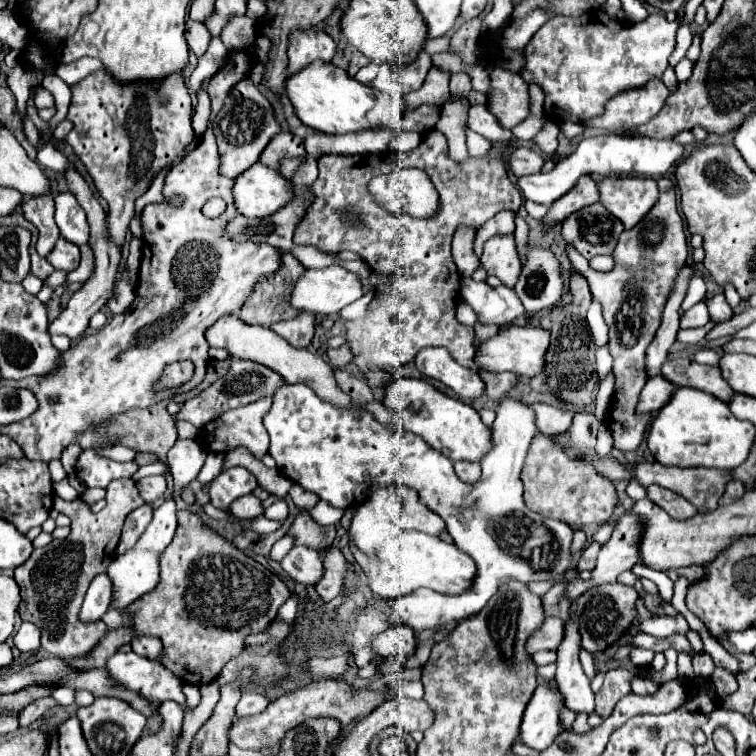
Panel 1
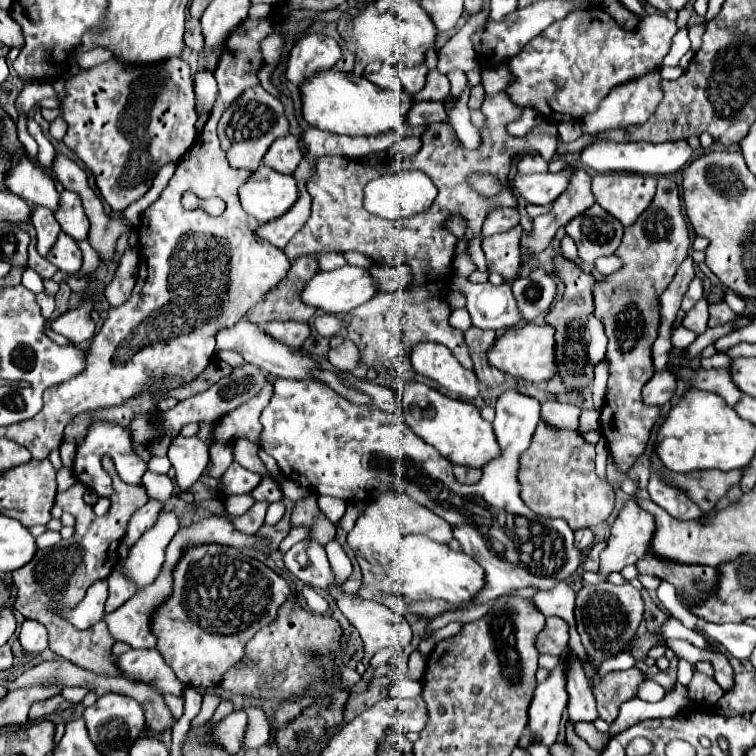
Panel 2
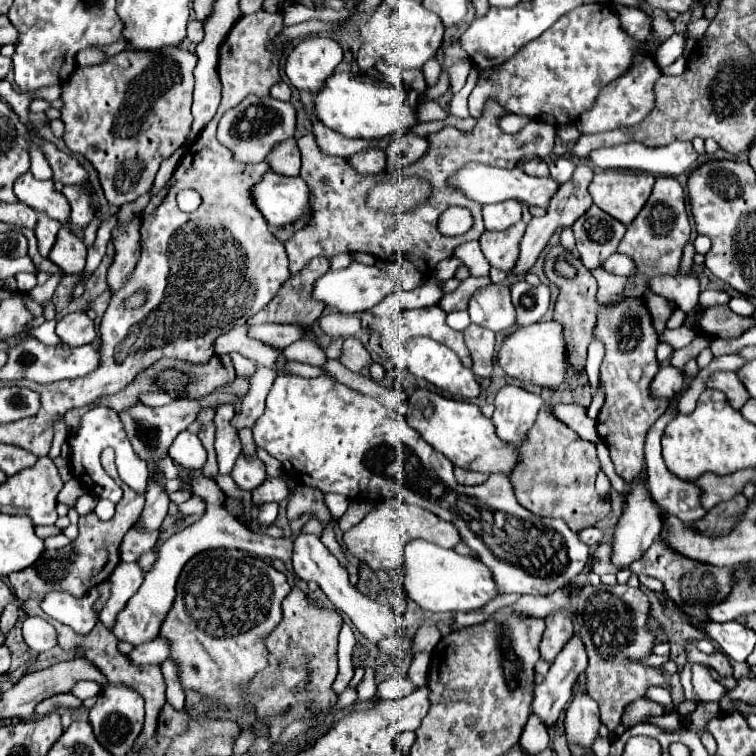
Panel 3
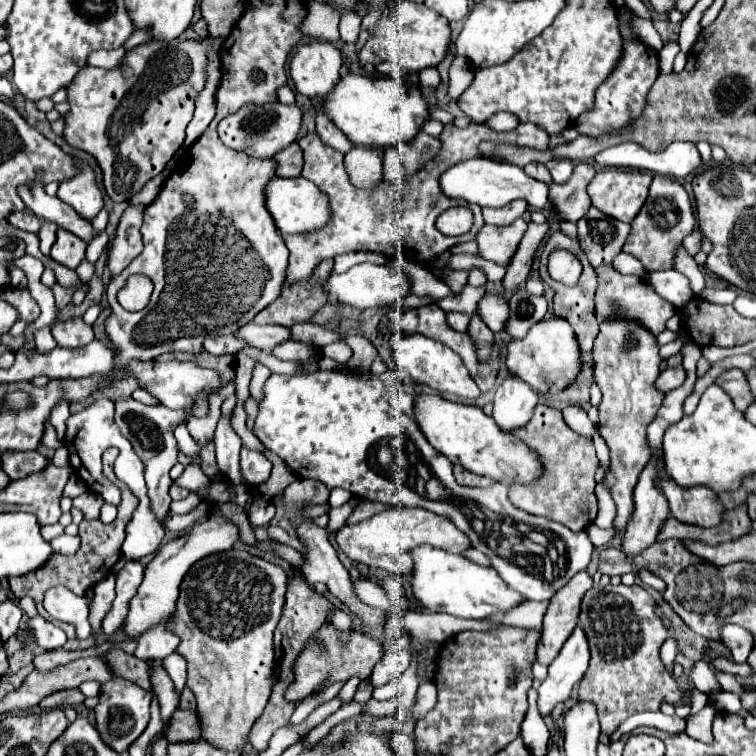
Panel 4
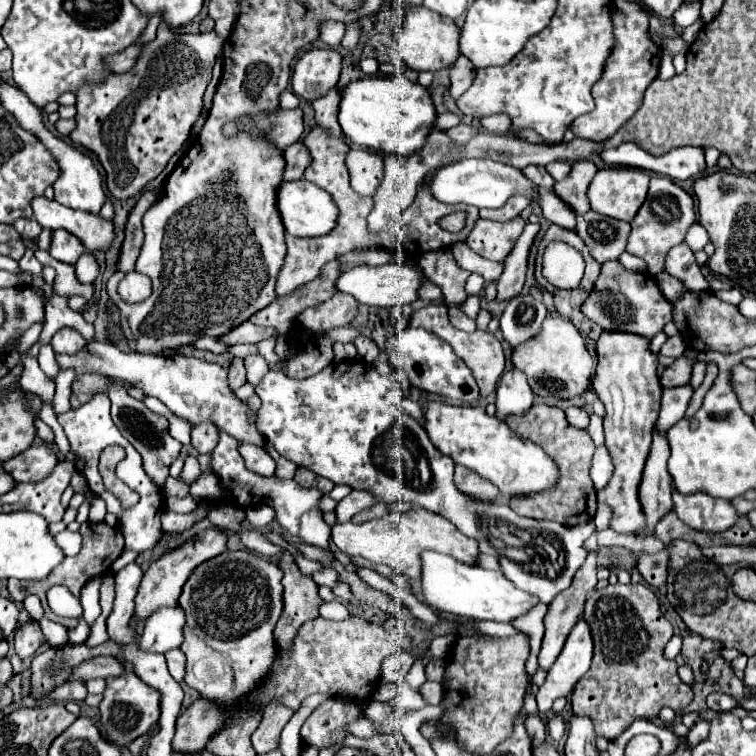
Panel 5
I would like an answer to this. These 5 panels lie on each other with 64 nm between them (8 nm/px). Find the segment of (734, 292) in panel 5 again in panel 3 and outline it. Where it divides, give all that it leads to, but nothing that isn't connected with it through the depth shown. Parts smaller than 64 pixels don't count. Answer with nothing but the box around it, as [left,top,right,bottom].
[699,289,730,308]

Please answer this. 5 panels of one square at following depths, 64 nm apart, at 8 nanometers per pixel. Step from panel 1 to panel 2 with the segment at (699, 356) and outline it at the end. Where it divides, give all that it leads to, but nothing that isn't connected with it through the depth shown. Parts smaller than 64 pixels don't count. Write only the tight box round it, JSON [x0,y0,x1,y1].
[700,352,730,368]

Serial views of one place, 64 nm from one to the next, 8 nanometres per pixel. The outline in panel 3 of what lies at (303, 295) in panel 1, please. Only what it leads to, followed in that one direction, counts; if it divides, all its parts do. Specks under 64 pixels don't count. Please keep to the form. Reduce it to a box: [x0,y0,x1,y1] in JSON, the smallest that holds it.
[312,264,398,314]

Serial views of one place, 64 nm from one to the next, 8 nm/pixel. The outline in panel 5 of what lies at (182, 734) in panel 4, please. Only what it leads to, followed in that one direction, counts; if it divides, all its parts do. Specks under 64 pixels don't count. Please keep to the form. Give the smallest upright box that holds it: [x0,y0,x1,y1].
[172,698,226,752]

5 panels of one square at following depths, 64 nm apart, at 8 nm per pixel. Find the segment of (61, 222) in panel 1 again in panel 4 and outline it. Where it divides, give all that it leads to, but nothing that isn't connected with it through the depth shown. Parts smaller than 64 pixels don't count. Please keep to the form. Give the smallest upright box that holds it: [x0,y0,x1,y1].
[58,160,102,220]

